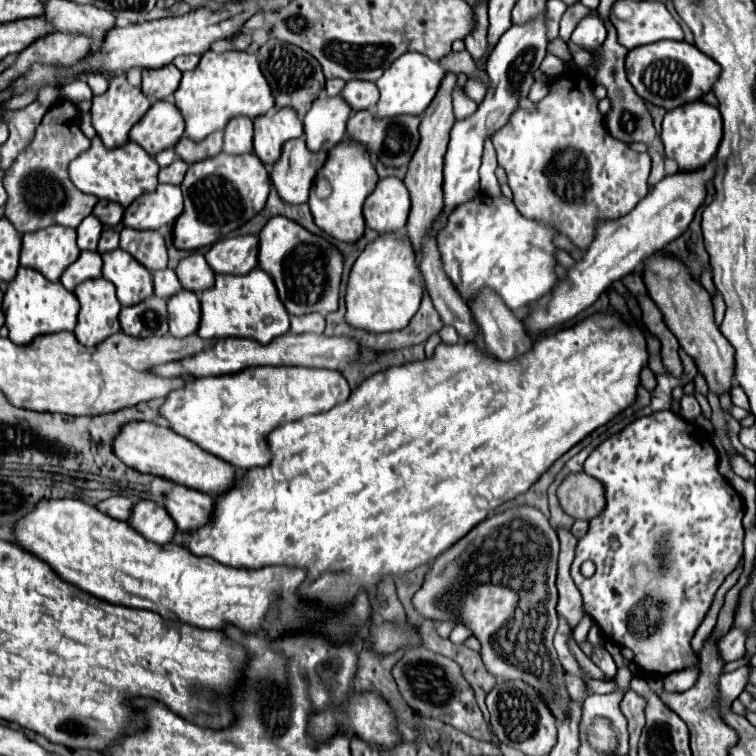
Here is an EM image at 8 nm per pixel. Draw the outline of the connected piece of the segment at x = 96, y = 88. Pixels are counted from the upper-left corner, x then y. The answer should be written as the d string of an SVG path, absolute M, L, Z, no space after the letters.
M94 73L94 75L88 75L86 77L86 83L92 87L94 95L100 95L108 89L108 77L102 75L102 73Z

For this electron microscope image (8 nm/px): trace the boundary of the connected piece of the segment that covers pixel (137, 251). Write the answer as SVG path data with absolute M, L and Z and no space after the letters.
M124 227L120 231L120 249L128 251L150 271L164 269L168 265L168 253L164 237L158 231L136 231Z

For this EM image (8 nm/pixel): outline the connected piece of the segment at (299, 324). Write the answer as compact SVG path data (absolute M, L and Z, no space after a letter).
M312 313L312 315L302 315L302 317L290 317L290 331L320 335L324 331L324 315Z

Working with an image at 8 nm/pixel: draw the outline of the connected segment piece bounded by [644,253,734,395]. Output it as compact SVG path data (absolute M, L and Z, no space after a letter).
M662 253L652 255L652 259L646 259L644 283L648 287L650 299L660 307L664 321L668 329L676 335L680 347L690 357L694 357L698 371L708 381L708 387L718 395L722 391L728 391L734 377L734 347L714 323L710 293L690 277L688 269L678 259Z

